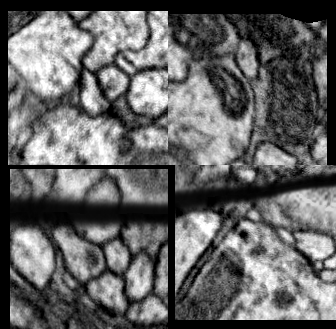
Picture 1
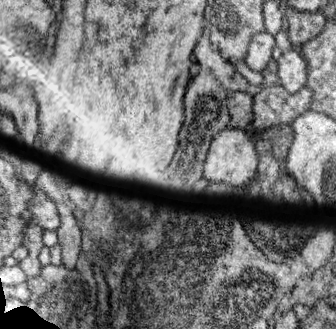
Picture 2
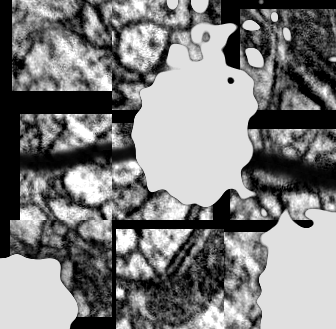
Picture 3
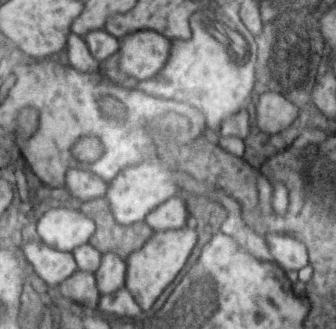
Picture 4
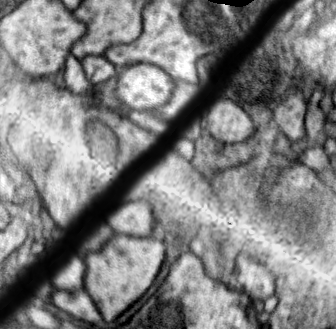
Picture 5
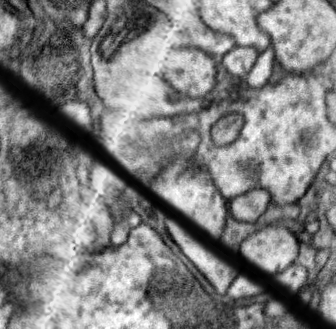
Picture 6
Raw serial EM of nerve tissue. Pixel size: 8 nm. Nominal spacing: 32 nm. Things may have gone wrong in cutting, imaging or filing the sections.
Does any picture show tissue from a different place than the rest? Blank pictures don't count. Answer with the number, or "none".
2

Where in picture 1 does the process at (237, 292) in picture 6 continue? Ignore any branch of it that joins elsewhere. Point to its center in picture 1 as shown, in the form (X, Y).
(150, 313)

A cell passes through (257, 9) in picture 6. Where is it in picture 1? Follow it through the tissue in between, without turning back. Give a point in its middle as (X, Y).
(120, 23)

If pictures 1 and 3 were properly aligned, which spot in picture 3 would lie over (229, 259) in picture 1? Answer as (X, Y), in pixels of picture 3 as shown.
(216, 239)

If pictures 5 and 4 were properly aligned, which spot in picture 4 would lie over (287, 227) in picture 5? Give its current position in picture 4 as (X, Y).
(332, 198)

